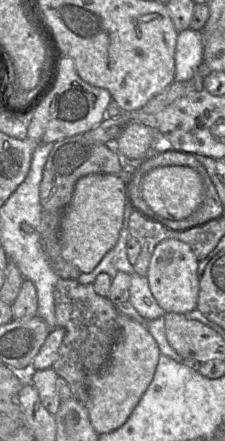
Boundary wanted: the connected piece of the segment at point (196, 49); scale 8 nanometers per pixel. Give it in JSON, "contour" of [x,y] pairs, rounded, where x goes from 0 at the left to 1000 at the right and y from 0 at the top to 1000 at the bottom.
{"contour":[[[831,63],[796,73],[778,111],[778,184],[849,179],[898,138],[898,70]]]}

